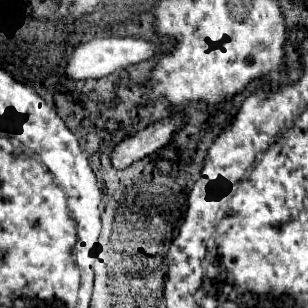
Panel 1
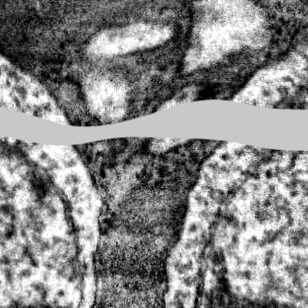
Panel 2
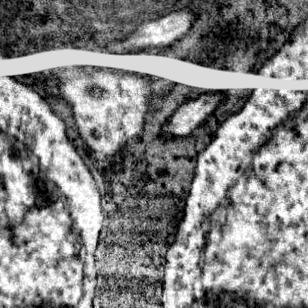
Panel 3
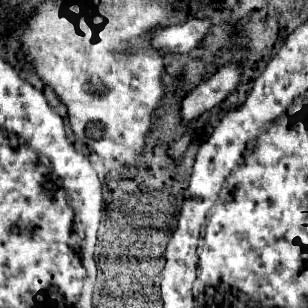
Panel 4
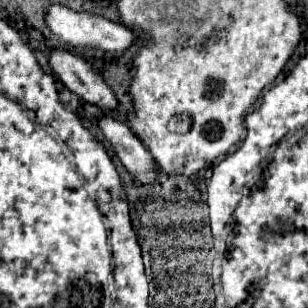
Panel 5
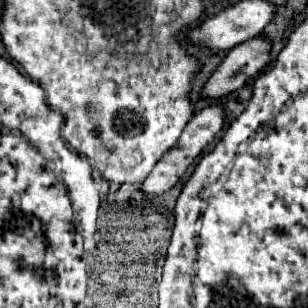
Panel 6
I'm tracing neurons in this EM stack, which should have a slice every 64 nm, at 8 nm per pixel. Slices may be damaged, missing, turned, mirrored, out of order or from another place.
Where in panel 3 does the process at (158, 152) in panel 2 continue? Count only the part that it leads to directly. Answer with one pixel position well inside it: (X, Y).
(191, 115)

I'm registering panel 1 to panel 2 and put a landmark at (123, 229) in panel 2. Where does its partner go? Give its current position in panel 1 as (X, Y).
(123, 222)

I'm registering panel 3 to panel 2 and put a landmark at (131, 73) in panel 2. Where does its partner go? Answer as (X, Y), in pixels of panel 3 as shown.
(131, 89)

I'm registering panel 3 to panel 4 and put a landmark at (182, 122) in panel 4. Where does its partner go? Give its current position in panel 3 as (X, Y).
(182, 127)

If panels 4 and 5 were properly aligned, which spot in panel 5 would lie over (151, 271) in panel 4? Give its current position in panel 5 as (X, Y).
(156, 271)

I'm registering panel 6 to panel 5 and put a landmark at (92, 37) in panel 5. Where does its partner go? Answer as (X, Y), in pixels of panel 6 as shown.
(215, 37)

